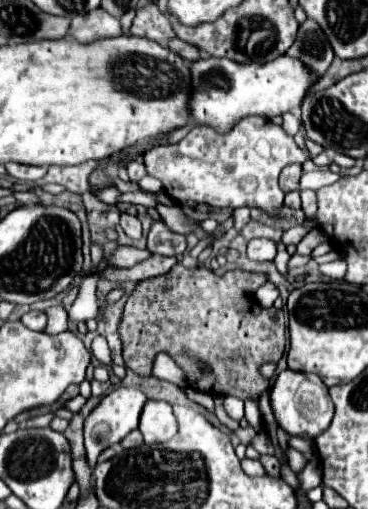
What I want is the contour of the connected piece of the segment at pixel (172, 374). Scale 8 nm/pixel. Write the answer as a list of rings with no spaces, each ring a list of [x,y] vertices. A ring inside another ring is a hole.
[[[159,354],[155,358],[155,366],[153,366],[153,376],[161,378],[161,380],[167,380],[167,382],[173,382],[177,384],[179,388],[187,388],[189,384],[185,382],[185,376],[183,376],[183,370],[175,364],[175,360],[167,354]]]

